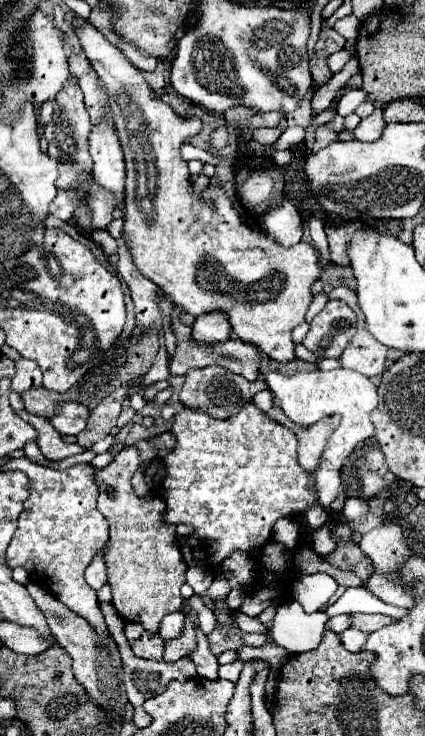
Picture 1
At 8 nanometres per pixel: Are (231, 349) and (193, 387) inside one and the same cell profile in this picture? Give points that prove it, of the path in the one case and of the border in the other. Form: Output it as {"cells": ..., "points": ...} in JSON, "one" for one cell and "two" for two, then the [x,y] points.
{"cells":"two","points":[[186,375],[194,368],[207,368],[208,366],[216,365],[230,370],[234,374],[243,376],[248,382],[257,382],[264,379]]}

